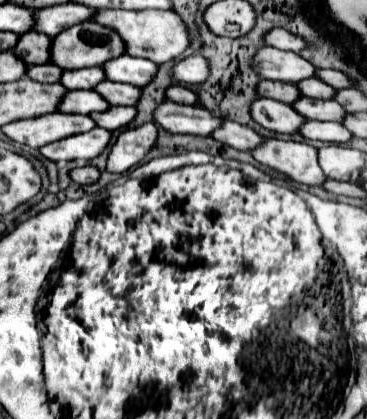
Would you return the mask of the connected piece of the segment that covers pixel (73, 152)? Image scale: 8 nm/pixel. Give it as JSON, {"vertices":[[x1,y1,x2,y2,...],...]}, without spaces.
{"vertices":[[92,128,90,132,78,134,78,136,70,136,66,140,58,140,54,144,46,144,44,148,40,148,40,154,46,156,48,160,60,162,60,160,92,160,96,156,100,156,108,142,112,138,112,132,106,128]]}

